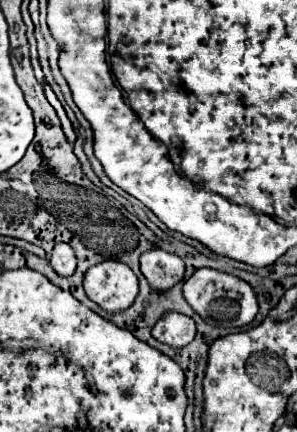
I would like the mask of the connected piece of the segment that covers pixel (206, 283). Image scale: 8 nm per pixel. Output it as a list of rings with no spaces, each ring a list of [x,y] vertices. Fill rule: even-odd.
[[[199,268],[193,272],[191,278],[185,280],[183,284],[183,296],[185,300],[191,304],[191,308],[209,324],[213,326],[247,326],[259,312],[259,304],[257,304],[257,294],[251,288],[249,282],[227,274],[227,272],[219,272],[213,268]]]

